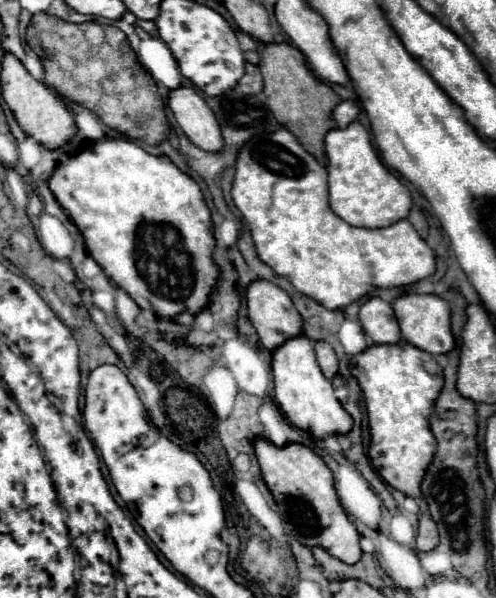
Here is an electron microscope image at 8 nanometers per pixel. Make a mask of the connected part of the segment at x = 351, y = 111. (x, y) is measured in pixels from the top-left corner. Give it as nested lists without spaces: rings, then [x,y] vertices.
[[[344,100],[334,108],[334,118],[338,122],[338,128],[346,128],[350,122],[354,122],[358,118],[360,106],[356,100]]]

